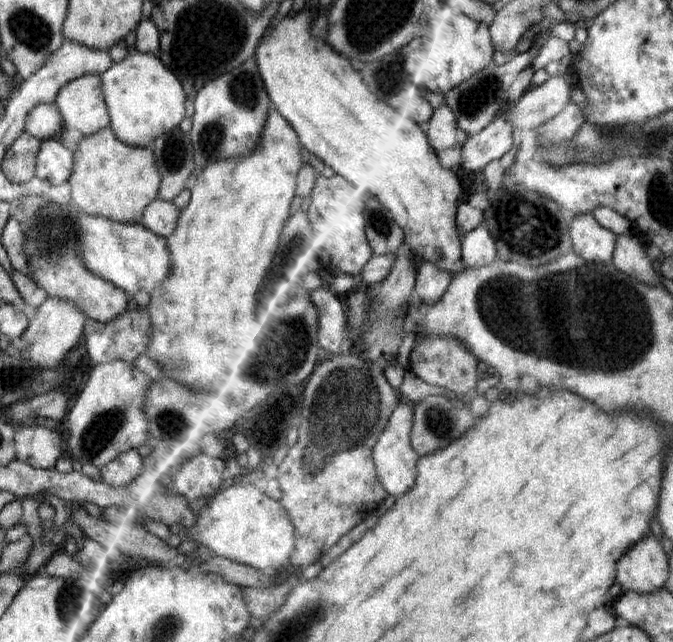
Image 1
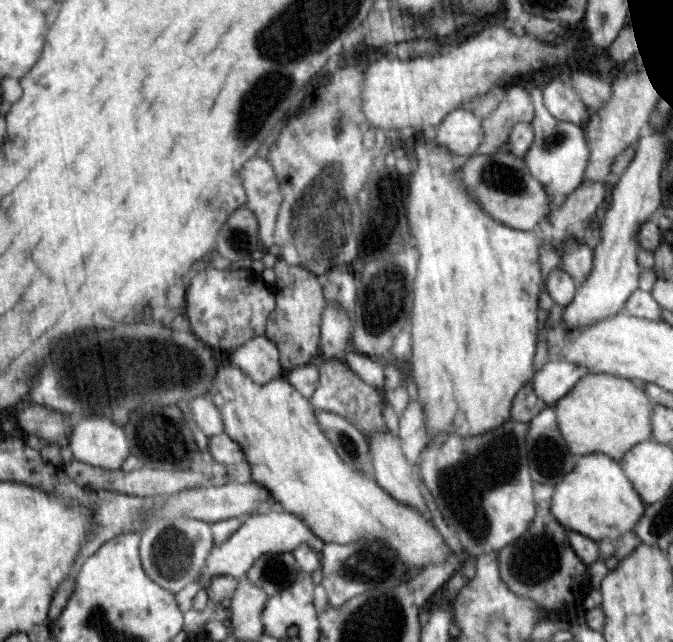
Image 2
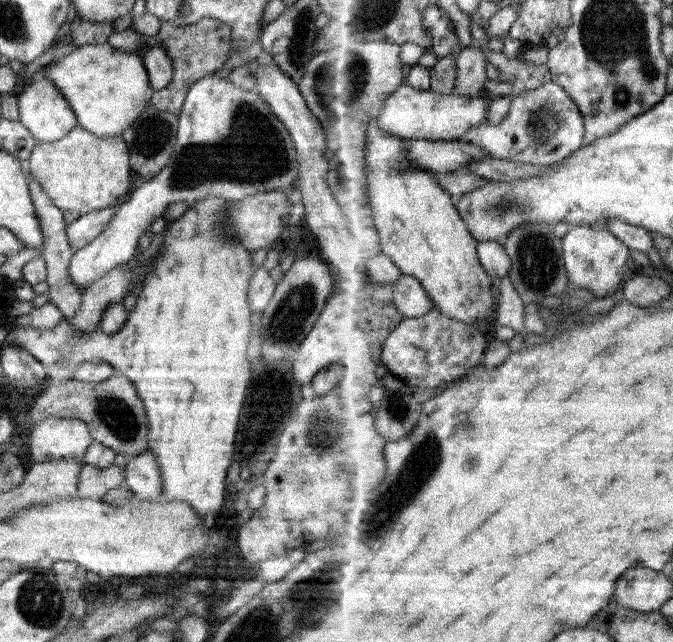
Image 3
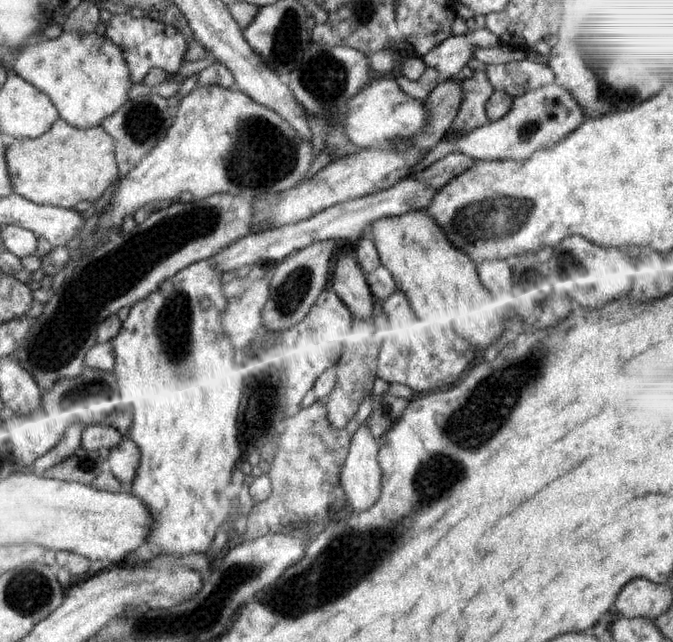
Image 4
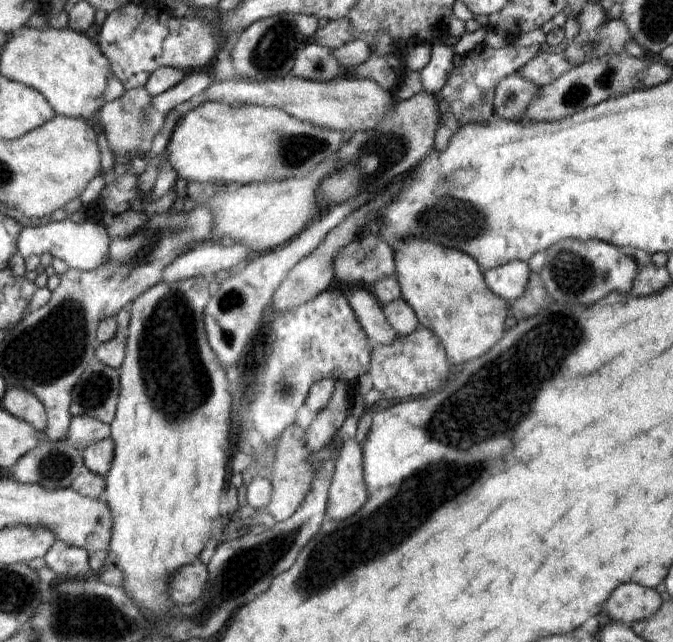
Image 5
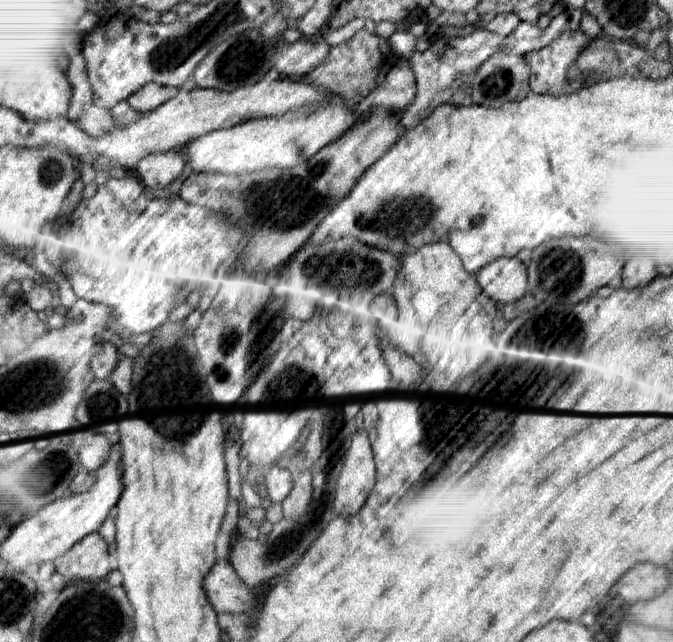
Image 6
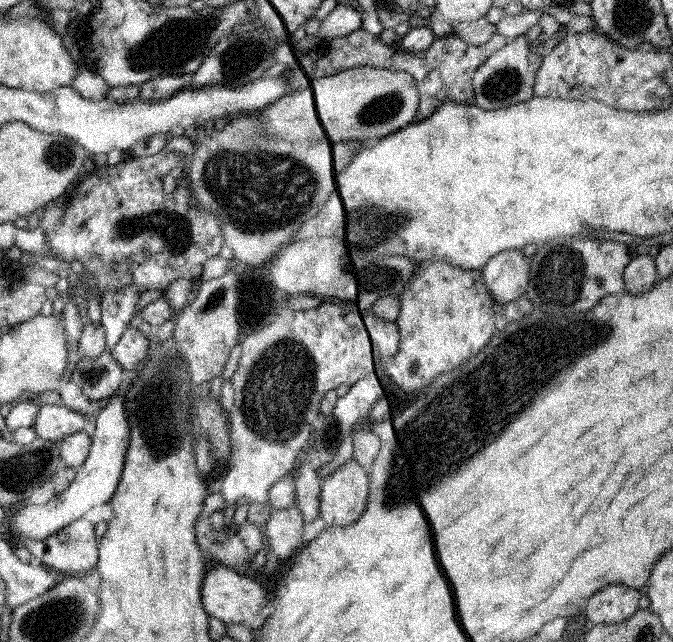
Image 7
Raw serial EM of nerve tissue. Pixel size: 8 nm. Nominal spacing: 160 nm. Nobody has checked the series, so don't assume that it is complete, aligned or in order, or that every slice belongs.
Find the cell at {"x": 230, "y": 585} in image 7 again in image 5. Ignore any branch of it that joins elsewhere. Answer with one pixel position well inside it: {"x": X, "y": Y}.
{"x": 190, "y": 586}

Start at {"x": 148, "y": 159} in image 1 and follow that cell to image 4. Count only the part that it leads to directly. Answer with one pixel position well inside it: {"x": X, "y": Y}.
{"x": 68, "y": 165}

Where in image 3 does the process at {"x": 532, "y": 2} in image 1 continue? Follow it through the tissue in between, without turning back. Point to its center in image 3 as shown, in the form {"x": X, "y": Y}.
{"x": 471, "y": 75}

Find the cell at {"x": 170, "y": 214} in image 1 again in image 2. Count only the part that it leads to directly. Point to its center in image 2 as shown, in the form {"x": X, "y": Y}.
{"x": 556, "y": 377}

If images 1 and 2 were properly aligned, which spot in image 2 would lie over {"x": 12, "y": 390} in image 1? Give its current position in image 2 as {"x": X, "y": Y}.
{"x": 635, "y": 184}

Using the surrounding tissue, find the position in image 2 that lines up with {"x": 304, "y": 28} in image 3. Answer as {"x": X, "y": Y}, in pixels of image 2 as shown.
{"x": 437, "y": 605}

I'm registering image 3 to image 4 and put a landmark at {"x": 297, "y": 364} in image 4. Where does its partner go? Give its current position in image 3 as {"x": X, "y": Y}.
{"x": 293, "y": 374}

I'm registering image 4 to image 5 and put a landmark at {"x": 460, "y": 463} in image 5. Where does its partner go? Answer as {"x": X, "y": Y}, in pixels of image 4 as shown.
{"x": 465, "y": 462}

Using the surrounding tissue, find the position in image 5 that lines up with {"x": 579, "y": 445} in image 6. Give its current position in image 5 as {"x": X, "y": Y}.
{"x": 567, "y": 465}

